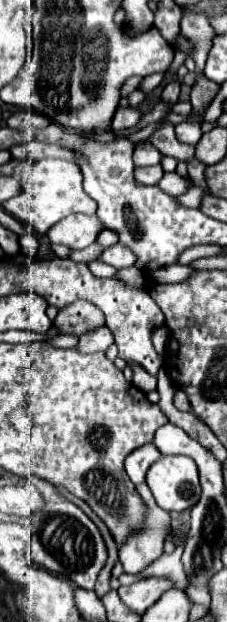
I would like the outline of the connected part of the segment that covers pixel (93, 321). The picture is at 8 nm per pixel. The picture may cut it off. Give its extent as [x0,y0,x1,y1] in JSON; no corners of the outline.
[53,300,105,336]

